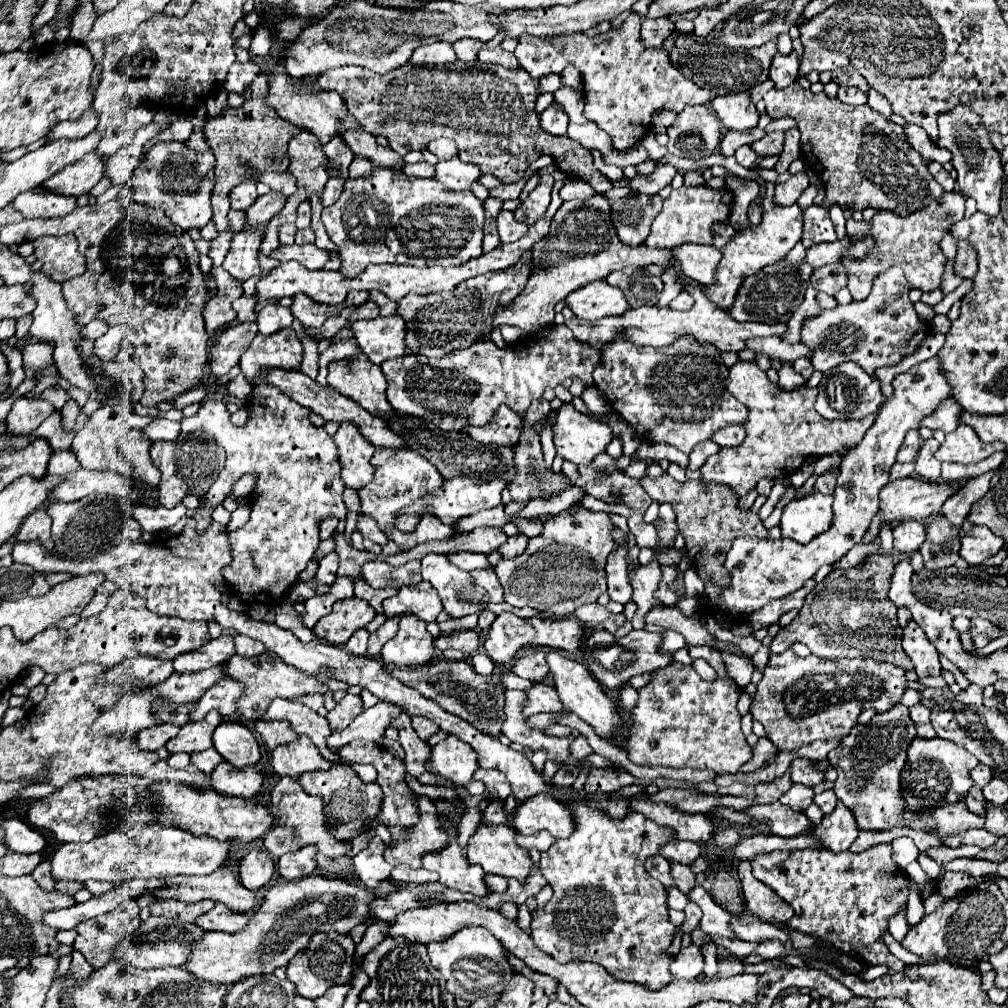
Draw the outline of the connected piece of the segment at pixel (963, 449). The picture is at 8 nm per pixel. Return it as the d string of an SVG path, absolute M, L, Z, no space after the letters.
M959 426L957 430L945 436L945 442L939 446L935 458L941 462L957 462L957 464L977 464L991 456L993 452L1005 450L1003 442L981 444L977 434L969 426Z

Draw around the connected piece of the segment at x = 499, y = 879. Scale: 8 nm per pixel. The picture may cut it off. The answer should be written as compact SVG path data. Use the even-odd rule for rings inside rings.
M485 874L485 886L489 892L505 892L507 890L507 878L497 874Z

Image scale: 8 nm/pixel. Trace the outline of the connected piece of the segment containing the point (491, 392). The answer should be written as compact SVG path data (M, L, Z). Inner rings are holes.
M551 324L549 328L543 328L541 332L537 332L537 336L529 336L529 342L513 344L513 348L509 346L501 350L495 346L495 342L481 340L465 350L455 350L451 356L445 356L441 360L427 358L427 356L415 356L415 354L393 358L393 360L383 362L381 370L387 378L387 400L397 412L405 412L409 416L425 416L439 430L453 432L453 430L461 430L467 424L483 426L491 422L499 404L507 404L513 412L523 416L527 408L531 406L531 402L543 396L545 388L555 388L565 378L577 376L585 384L589 384L591 372L597 362L599 362L599 352L595 348L579 342L567 326Z

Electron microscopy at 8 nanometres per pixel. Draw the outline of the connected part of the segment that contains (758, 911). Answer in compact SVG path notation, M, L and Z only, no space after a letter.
M749 860L739 862L739 878L743 884L743 896L745 896L747 908L759 920L771 922L771 924L785 924L791 918L793 908L783 898L779 898L777 892L773 892L767 884L763 884L753 876Z

